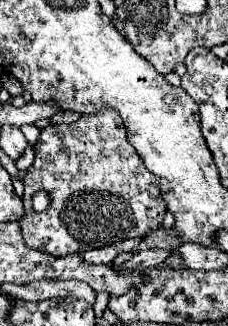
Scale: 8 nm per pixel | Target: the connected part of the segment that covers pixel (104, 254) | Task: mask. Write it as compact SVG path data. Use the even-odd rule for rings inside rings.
M121 241L117 245L107 245L107 247L101 247L101 249L91 249L87 253L83 253L83 259L87 263L93 263L93 265L109 265L113 263L113 259L123 253L123 251L137 251L141 241Z

